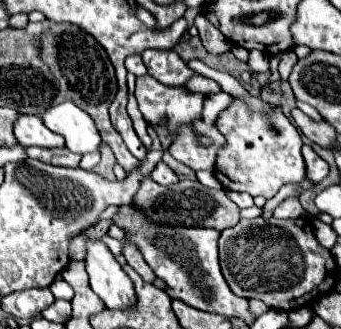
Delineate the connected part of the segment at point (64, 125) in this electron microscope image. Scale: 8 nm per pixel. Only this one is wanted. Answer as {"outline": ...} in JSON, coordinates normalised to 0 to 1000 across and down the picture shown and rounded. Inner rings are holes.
{"outline":[[[179,310],[126,334],[120,365],[150,401],[179,407],[191,419],[191,444],[220,468],[273,462],[296,438],[279,371],[214,310]]]}

